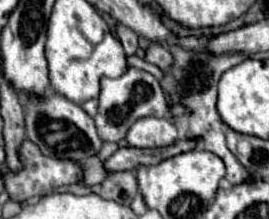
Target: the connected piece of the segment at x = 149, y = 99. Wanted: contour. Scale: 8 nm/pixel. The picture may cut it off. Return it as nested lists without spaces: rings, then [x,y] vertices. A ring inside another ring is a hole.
[[[128,68],[120,78],[102,78],[100,84],[102,84],[100,106],[98,106],[98,114],[94,116],[94,120],[96,120],[98,136],[102,140],[118,142],[118,140],[126,138],[126,132],[130,130],[130,126],[136,120],[140,120],[144,116],[164,118],[168,112],[166,94],[164,94],[160,82],[150,72],[144,72],[138,68]]]

